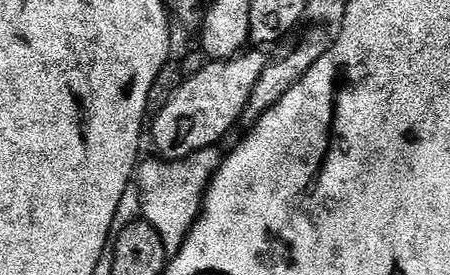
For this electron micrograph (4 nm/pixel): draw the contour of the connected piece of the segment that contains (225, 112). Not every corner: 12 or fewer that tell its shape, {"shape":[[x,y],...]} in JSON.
{"shape":[[263,50],[212,60],[150,125],[166,160],[220,143],[267,68]]}

